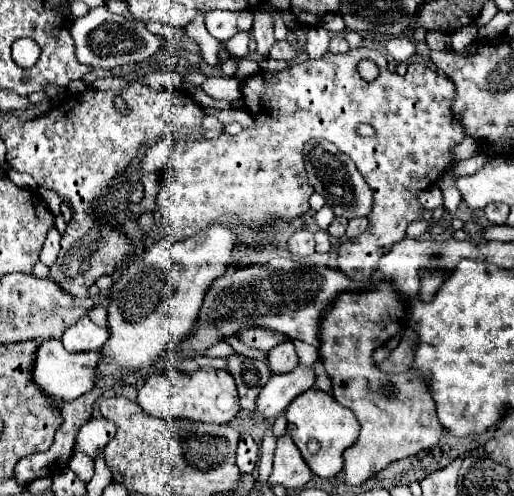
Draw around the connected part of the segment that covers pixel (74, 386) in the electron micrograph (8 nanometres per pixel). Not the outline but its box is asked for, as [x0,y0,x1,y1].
[33,339,101,401]

